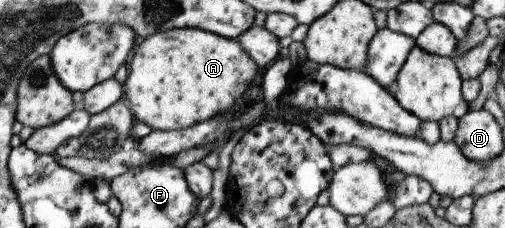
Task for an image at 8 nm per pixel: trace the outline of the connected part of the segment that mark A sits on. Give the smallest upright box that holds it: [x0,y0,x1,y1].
[122,28,258,130]

